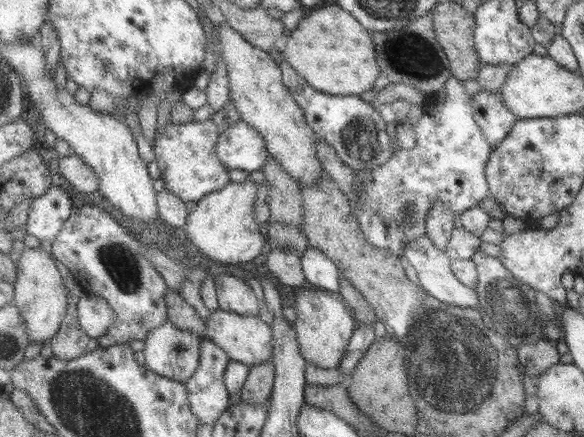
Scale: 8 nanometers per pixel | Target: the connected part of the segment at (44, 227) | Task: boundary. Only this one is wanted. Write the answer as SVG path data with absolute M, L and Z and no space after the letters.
M60 186L51 187L45 195L33 199L28 210L28 233L52 243L61 234L75 206L67 191Z

